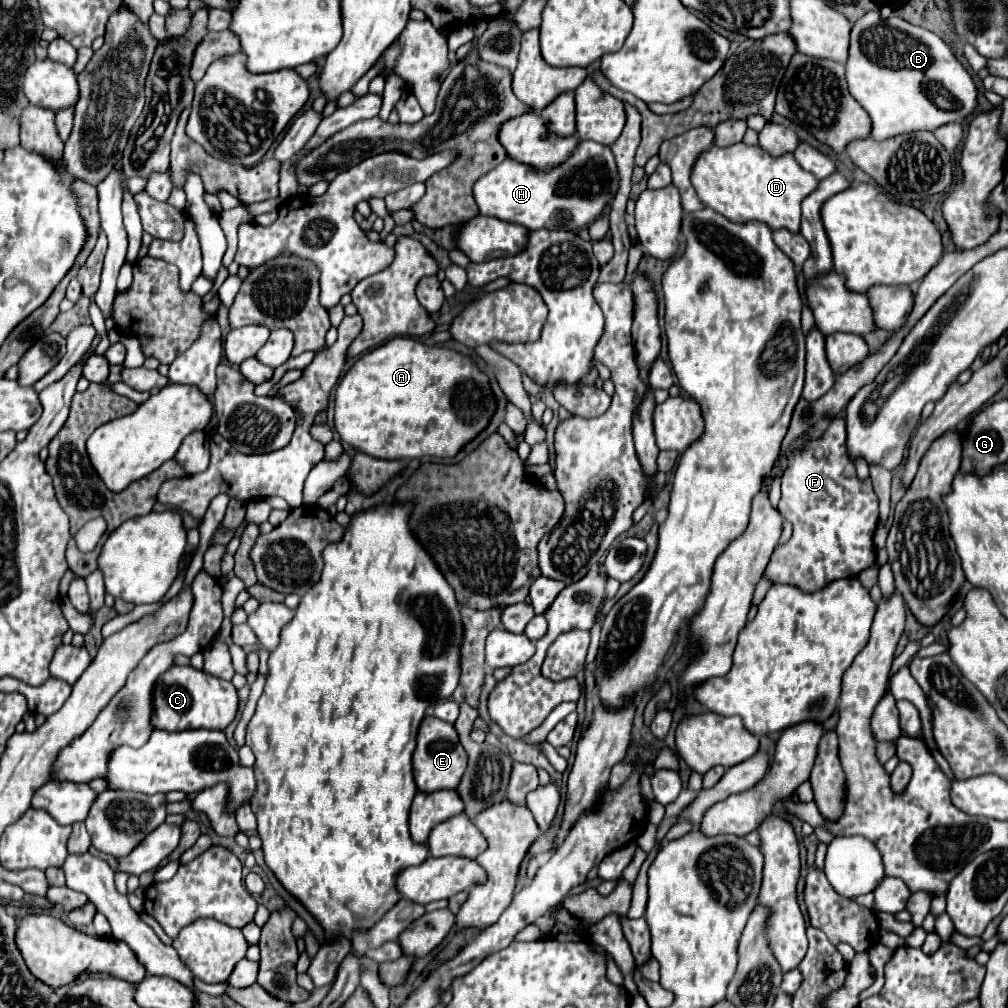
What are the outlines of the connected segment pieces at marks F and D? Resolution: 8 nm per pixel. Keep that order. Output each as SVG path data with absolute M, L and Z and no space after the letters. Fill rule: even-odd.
M834 417L830 421L822 439L810 441L804 451L790 457L790 465L782 475L782 499L778 503L778 511L792 523L792 537L788 543L778 545L770 557L764 571L764 577L770 583L786 583L812 593L836 579L856 577L860 571L874 565L876 549L872 537L878 527L878 497L872 489L870 477L860 481L854 465L850 463L846 449L846 425L842 417Z
M736 143L734 147L712 147L696 161L692 169L692 185L698 199L712 211L718 211L732 223L760 221L772 231L788 229L790 233L800 231L800 203L816 187L818 179L808 175L792 155L780 159L768 155L762 147L750 147Z

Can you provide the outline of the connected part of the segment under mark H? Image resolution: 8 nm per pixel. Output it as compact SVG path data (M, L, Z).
M580 141L576 153L548 173L536 171L514 159L504 159L500 165L484 173L472 187L476 205L482 215L490 215L526 229L568 229L590 225L608 205L610 195L618 191L618 171L610 147L594 141Z

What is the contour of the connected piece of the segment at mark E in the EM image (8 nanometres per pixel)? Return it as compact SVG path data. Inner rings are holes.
M426 715L418 727L416 749L412 753L412 775L418 791L432 793L440 789L456 789L456 783L460 783L460 775L464 773L466 761L468 761L468 755L460 747L454 725L444 723L432 715Z

